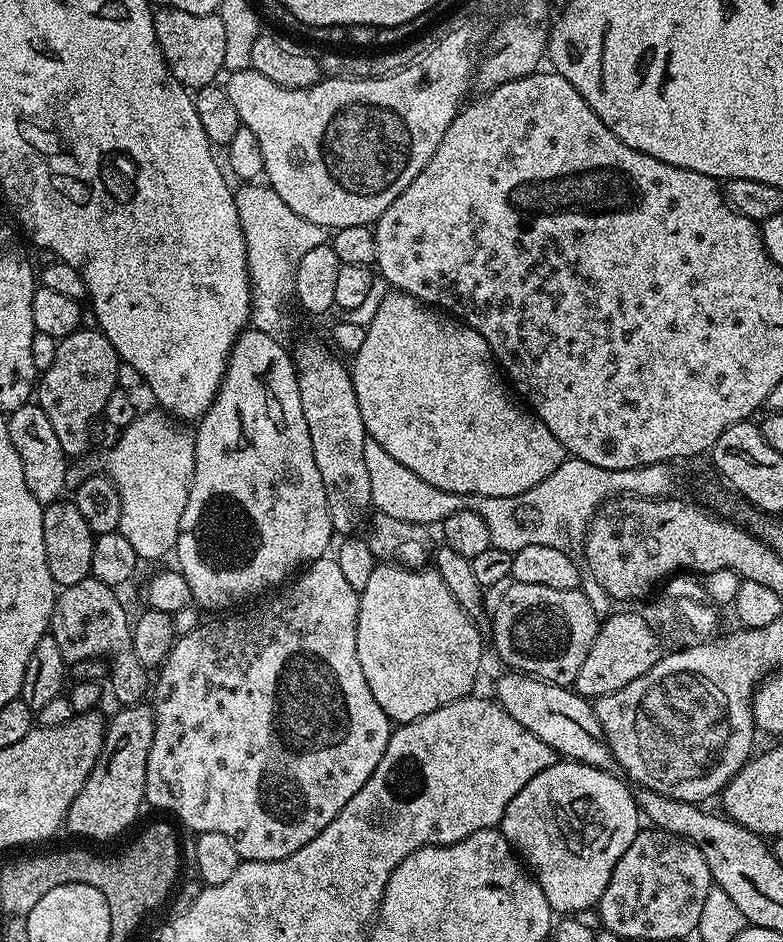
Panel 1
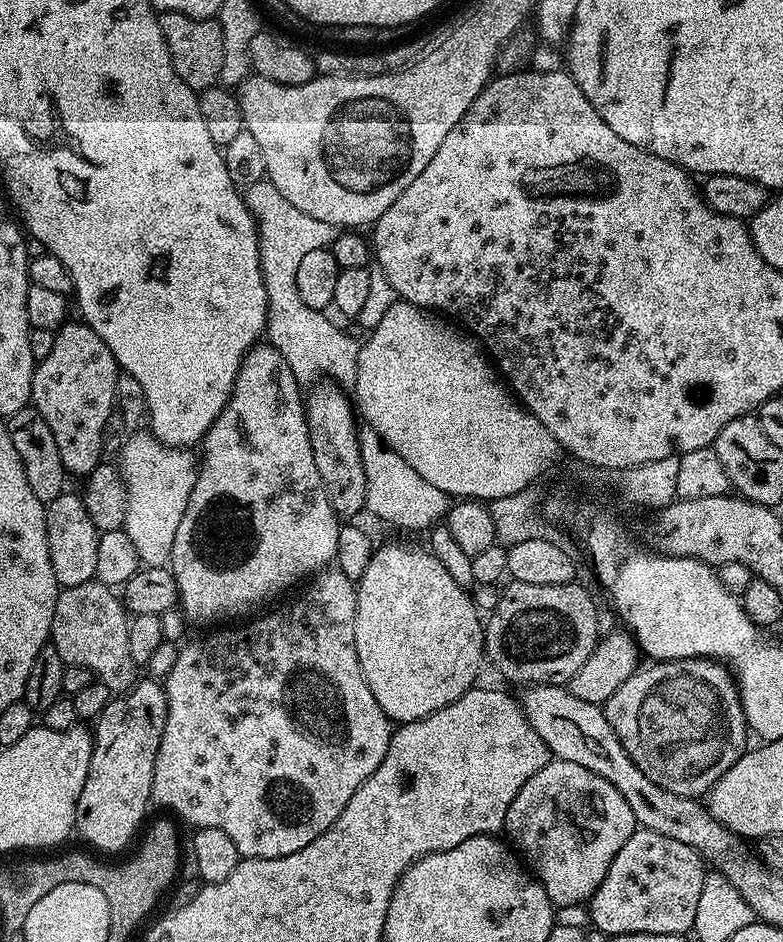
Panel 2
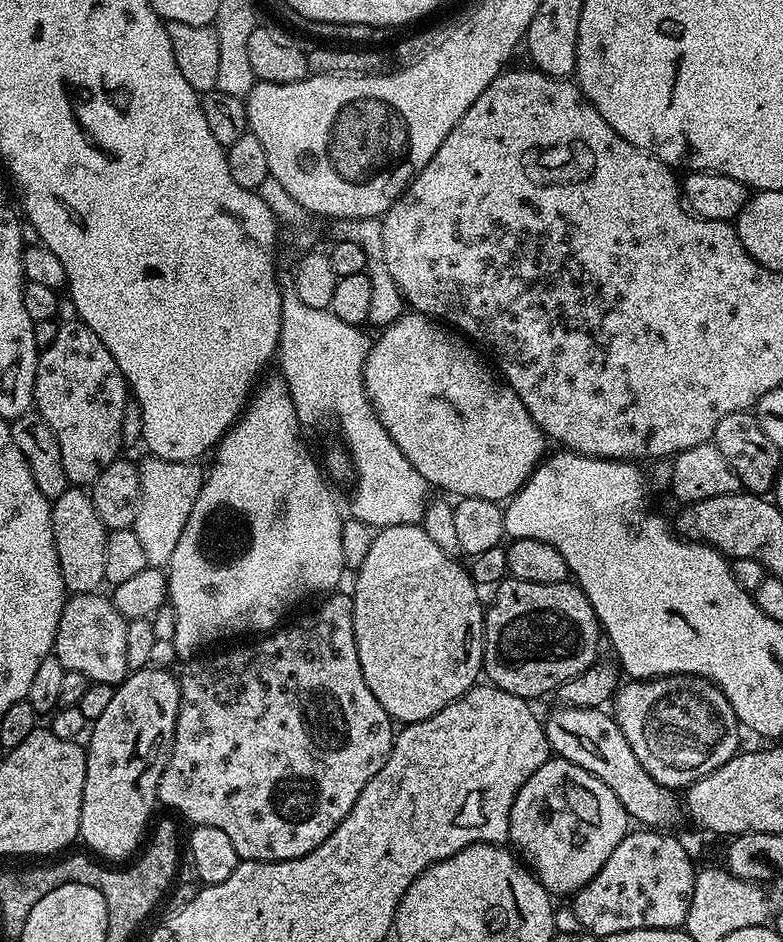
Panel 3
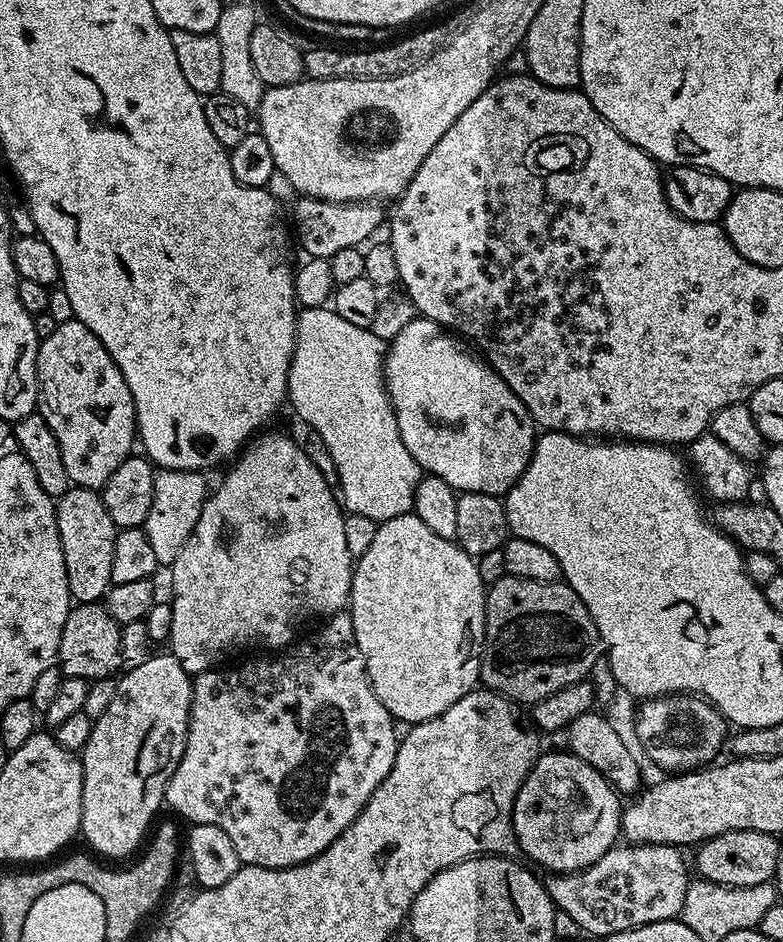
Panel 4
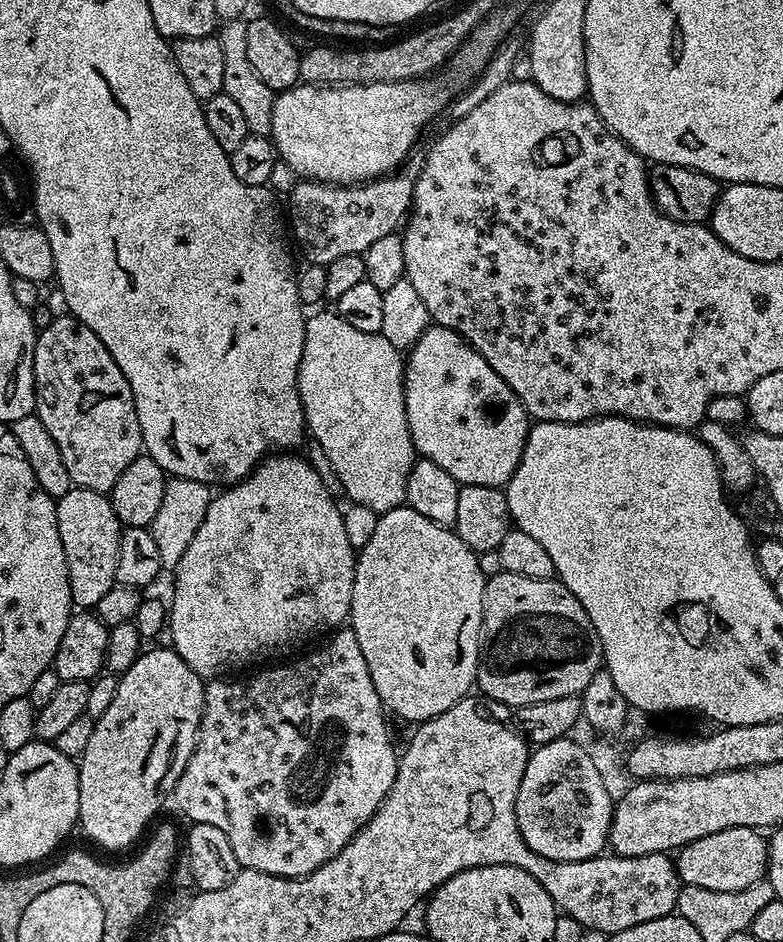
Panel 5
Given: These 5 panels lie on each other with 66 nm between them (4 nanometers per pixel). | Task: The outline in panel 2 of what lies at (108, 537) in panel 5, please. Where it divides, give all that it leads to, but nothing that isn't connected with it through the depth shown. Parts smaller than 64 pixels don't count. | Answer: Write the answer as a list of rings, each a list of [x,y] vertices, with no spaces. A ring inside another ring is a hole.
[[[65,490],[58,498],[47,501],[44,517],[50,562],[54,566],[54,574],[60,587],[82,586],[82,582],[96,579],[98,538],[101,533],[94,526],[94,522],[90,522],[90,514],[86,514],[83,499],[77,493],[75,496],[71,490]]]

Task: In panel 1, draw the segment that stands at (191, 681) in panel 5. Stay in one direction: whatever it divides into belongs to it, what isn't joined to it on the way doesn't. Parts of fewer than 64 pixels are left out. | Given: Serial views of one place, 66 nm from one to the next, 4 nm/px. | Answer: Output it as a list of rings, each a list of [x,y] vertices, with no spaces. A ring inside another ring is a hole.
[[[141,702],[121,707],[107,721],[104,729],[104,745],[100,757],[96,759],[94,770],[90,770],[84,789],[77,794],[66,817],[66,828],[76,836],[85,836],[88,840],[108,840],[111,836],[120,836],[136,820],[140,804],[145,803],[144,787],[146,786],[146,758],[150,758],[150,746],[154,742],[156,717],[151,707]]]

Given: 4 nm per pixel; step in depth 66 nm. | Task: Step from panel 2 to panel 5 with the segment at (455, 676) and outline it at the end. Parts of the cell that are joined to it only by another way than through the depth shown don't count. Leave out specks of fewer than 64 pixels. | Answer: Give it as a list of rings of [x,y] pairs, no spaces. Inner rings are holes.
[[[407,506],[379,513],[379,517],[370,542],[356,557],[350,627],[362,646],[362,658],[366,658],[374,690],[385,709],[404,720],[433,720],[469,695],[476,683],[486,577],[478,566],[477,553],[452,528],[430,522]]]

